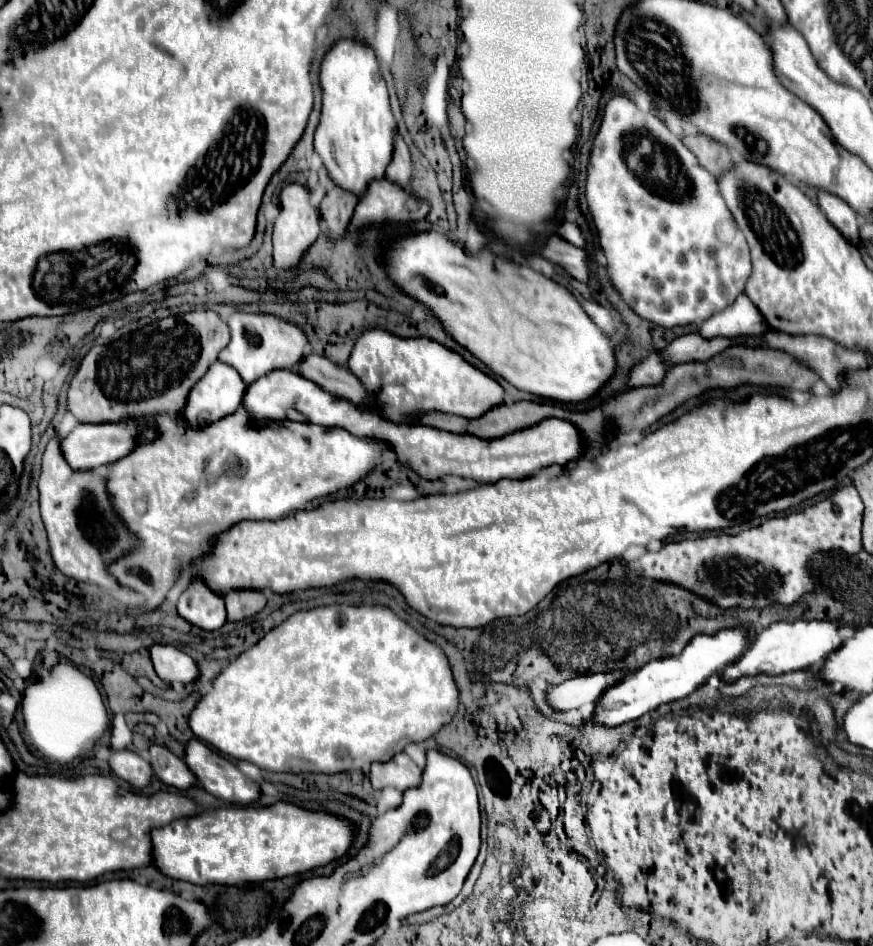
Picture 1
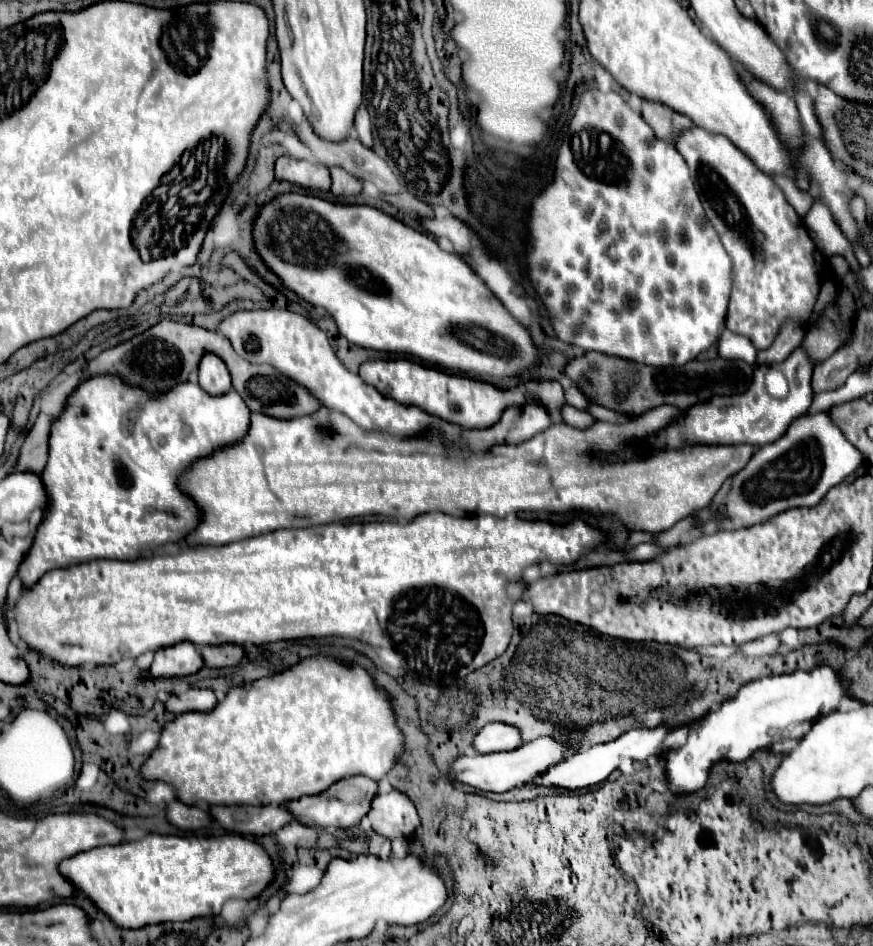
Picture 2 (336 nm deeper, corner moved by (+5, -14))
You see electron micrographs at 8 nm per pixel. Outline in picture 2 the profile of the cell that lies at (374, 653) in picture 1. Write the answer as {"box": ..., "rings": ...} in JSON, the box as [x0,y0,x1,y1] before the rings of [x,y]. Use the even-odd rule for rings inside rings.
{"box":[140,656,402,806],"rings":[[[316,656],[316,658],[308,658],[300,664],[296,664],[294,668],[290,668],[282,674],[268,676],[268,678],[262,678],[258,682],[250,682],[242,688],[232,688],[228,692],[226,700],[220,702],[212,712],[206,712],[206,714],[186,712],[186,714],[176,716],[170,724],[166,724],[162,728],[158,748],[142,764],[140,776],[144,780],[168,782],[170,786],[174,786],[176,798],[180,802],[184,802],[186,806],[194,806],[198,802],[206,802],[208,806],[220,806],[220,804],[222,806],[230,806],[230,804],[250,804],[250,806],[284,804],[284,802],[290,802],[290,800],[298,800],[302,796],[316,796],[318,792],[324,792],[326,788],[330,788],[330,784],[334,784],[334,780],[342,780],[342,776],[364,774],[372,780],[380,780],[390,770],[390,764],[394,764],[394,756],[398,756],[398,748],[402,748],[400,738],[402,738],[402,732],[398,732],[398,728],[394,728],[394,714],[390,712],[390,702],[386,700],[386,694],[378,692],[374,688],[374,684],[370,684],[370,674],[364,672],[364,668],[346,666],[346,664],[342,664],[340,660],[334,660],[334,658]]]}

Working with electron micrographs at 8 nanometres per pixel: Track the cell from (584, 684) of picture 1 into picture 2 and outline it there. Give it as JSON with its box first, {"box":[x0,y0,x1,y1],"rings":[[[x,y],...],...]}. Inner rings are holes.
{"box":[472,724,520,754],"rings":[[[486,724],[474,738],[472,748],[478,754],[510,752],[520,746],[520,732],[508,724]]]}

